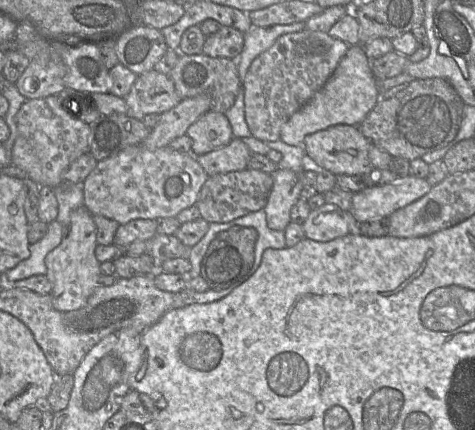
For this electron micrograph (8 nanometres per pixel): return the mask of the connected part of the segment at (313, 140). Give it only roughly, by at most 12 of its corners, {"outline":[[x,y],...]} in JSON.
{"outline":[[358,126],[308,134],[311,165],[335,175],[371,169],[371,142]]}

